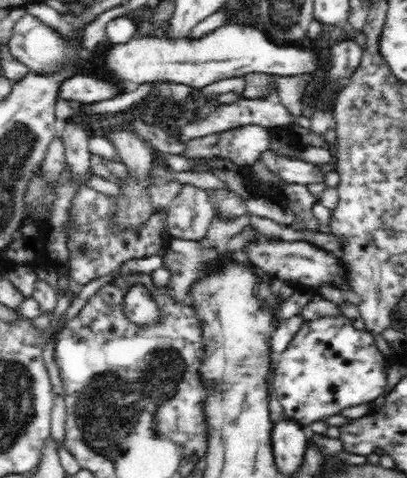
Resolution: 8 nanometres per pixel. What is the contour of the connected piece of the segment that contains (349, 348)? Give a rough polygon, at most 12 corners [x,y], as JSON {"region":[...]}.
{"region":[[344,315],[306,321],[278,357],[286,417],[384,394],[391,358]]}

